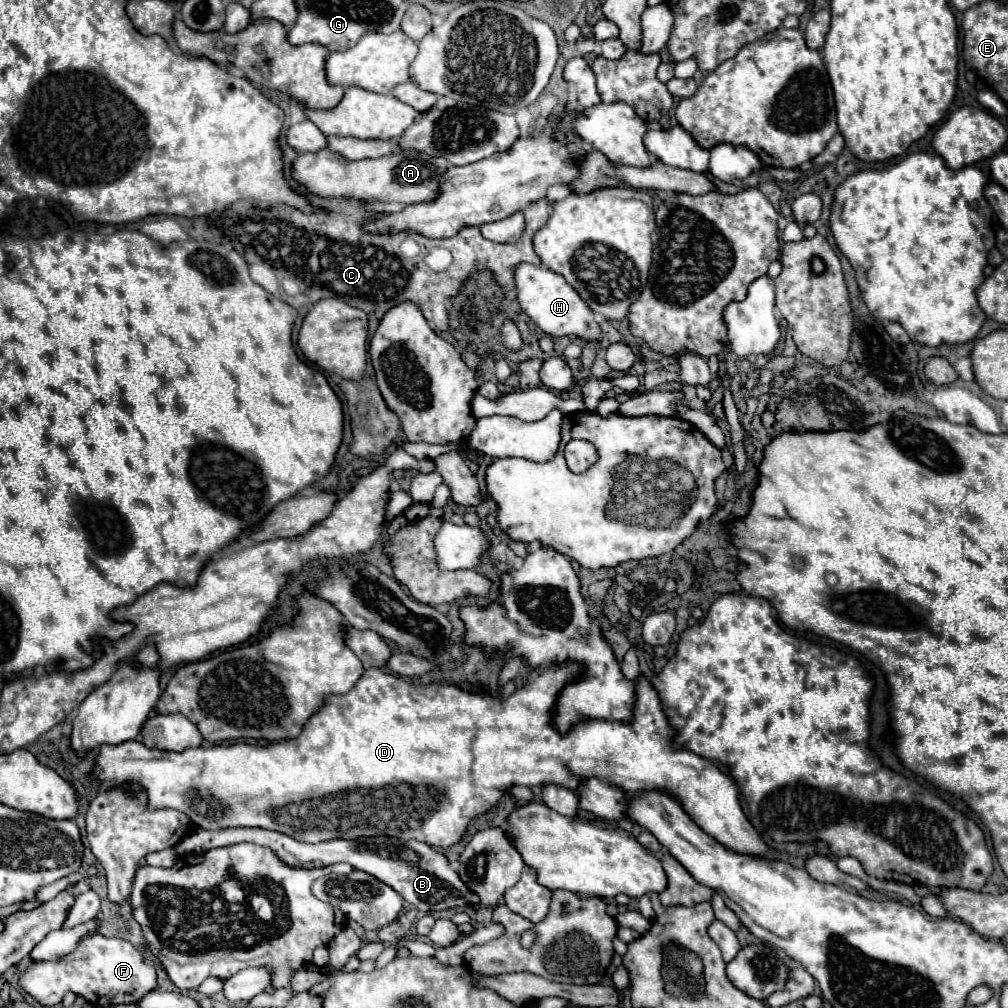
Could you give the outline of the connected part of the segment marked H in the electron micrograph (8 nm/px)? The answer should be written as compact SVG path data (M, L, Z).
M521 263L515 267L515 285L517 285L517 299L521 309L531 317L531 321L547 335L561 337L561 335L575 335L579 339L597 341L601 339L603 331L599 323L593 317L591 307L581 299L581 295L571 287L563 275L545 269L535 267L529 263Z

